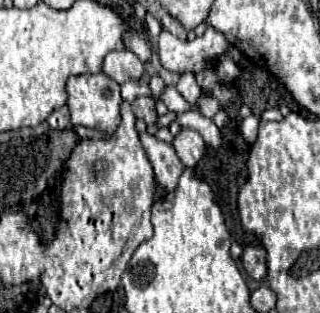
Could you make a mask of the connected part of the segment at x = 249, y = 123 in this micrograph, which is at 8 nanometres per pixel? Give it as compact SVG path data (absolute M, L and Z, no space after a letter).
M254 115L246 117L246 119L242 121L242 129L244 129L244 139L246 139L248 143L254 143L254 135L258 133L258 119L256 119Z

